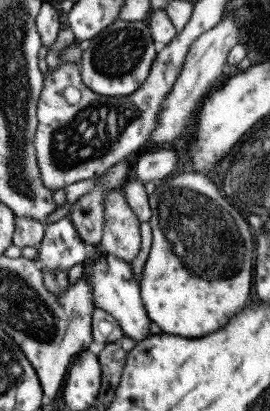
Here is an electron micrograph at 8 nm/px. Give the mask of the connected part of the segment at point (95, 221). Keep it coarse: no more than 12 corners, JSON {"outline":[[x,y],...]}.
{"outline":[[102,176],[68,209],[86,247],[101,240],[104,219]]}

